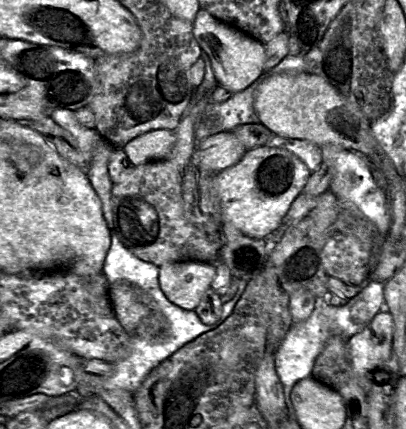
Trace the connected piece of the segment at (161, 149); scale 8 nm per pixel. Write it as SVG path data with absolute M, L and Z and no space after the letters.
M153 130L135 137L123 148L134 166L166 159L175 143L175 134L169 130Z

